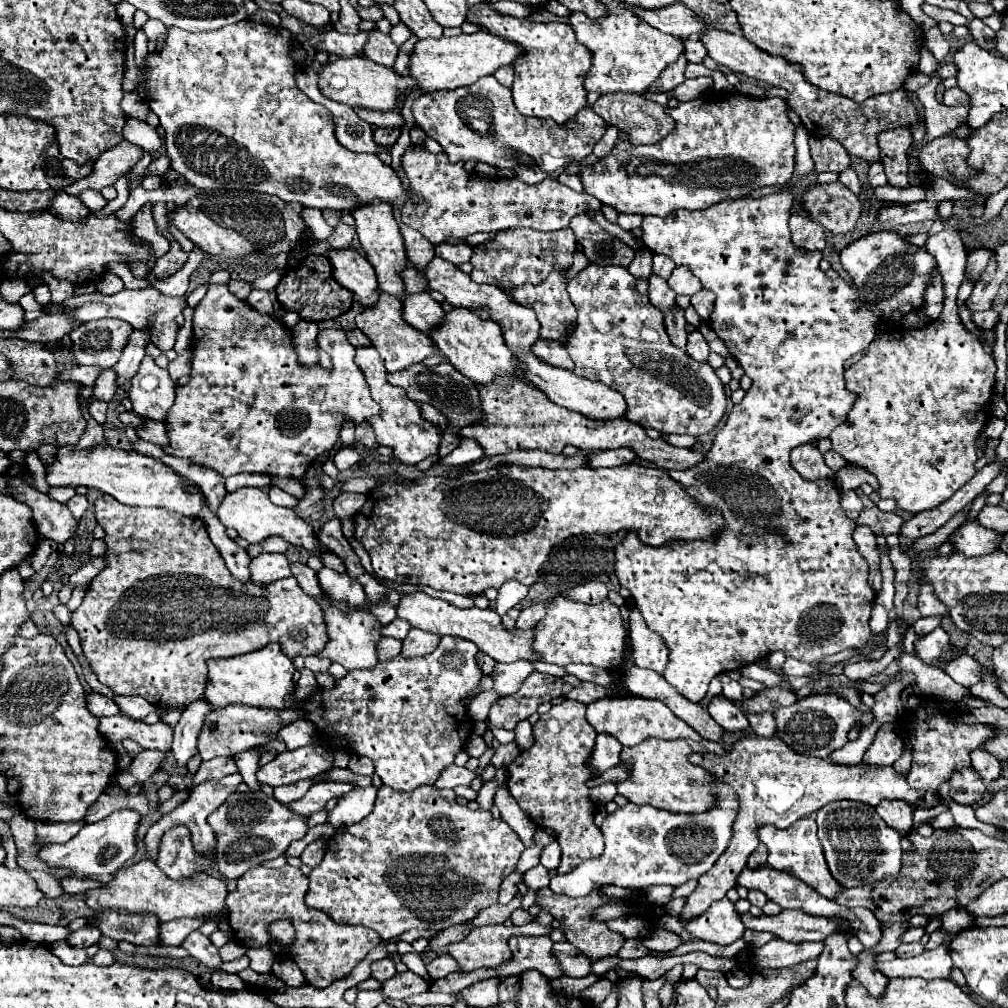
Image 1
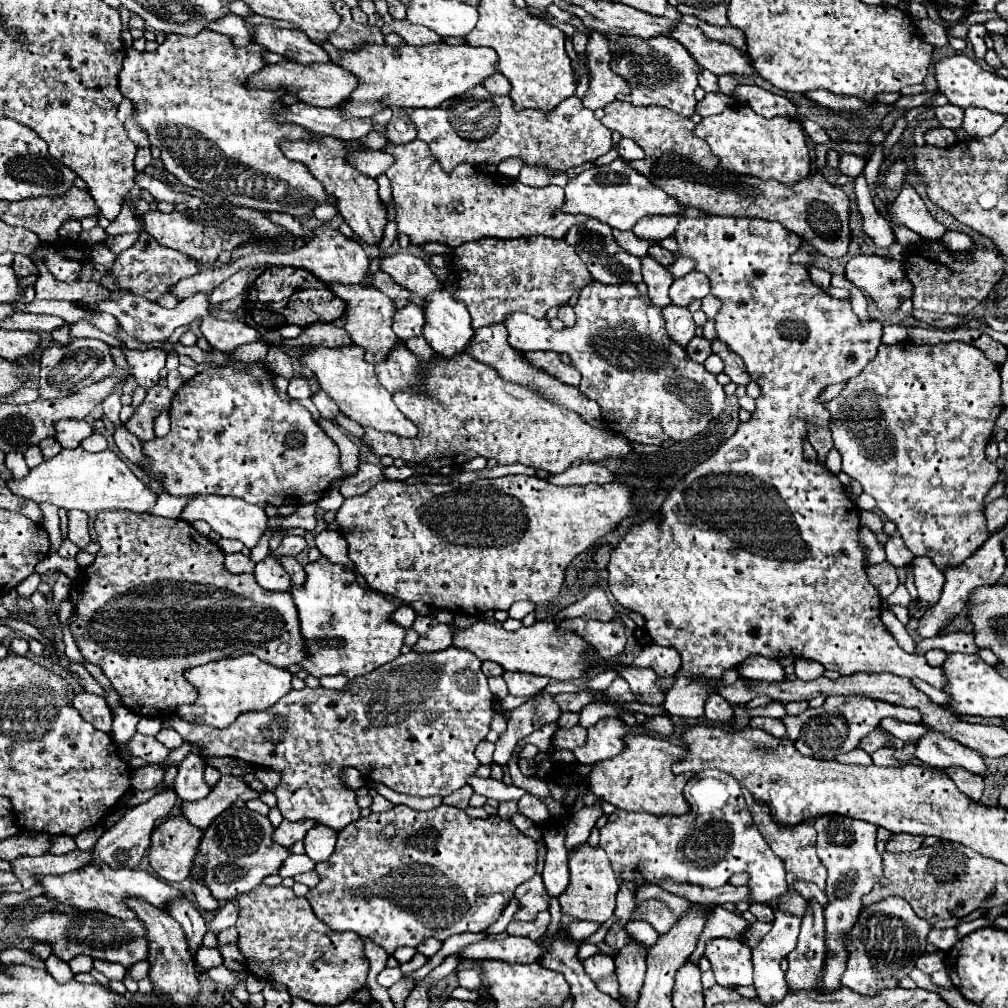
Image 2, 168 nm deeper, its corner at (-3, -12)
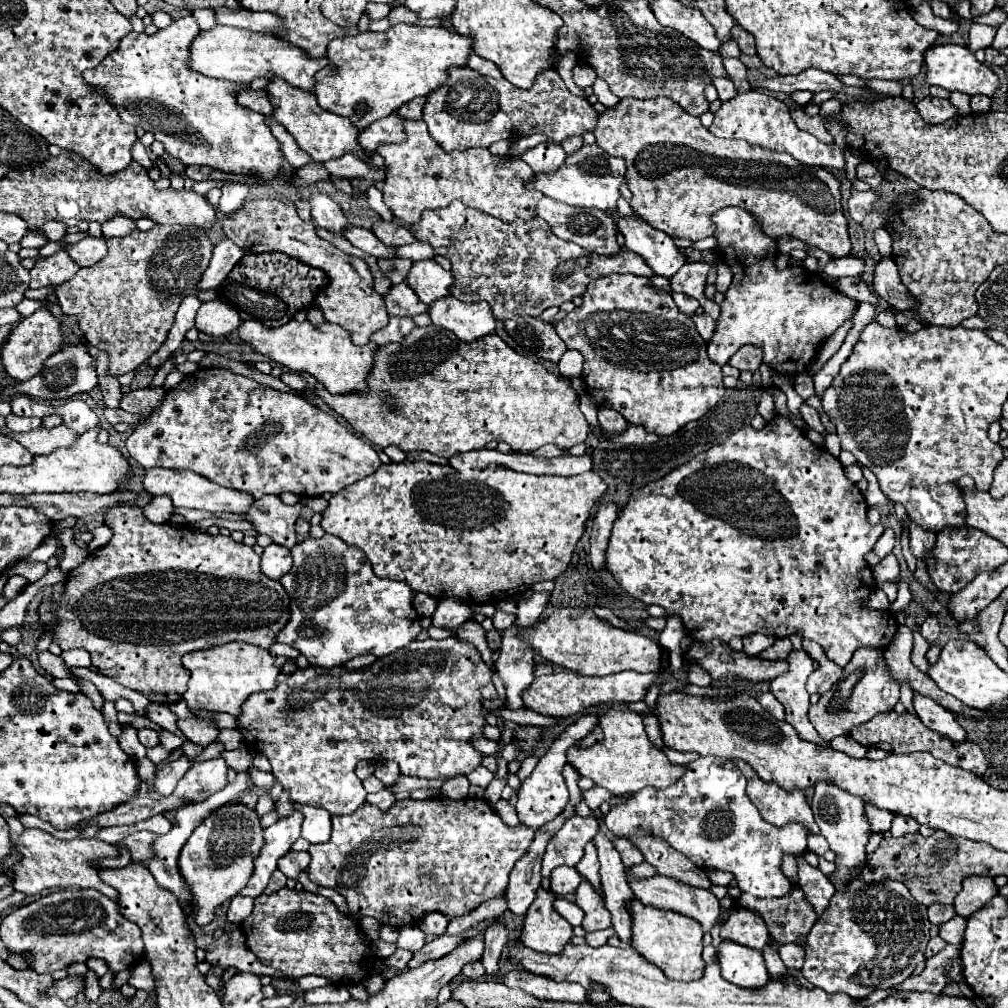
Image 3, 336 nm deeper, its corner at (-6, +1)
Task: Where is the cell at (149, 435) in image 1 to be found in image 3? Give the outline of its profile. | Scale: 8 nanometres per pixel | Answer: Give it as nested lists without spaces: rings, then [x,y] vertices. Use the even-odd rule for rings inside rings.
[[[146,386],[146,388],[138,388],[132,390],[128,394],[124,394],[120,408],[130,412],[130,414],[142,414],[142,416],[150,416],[154,414],[154,410],[158,410],[162,398],[166,398],[166,388],[164,386]]]

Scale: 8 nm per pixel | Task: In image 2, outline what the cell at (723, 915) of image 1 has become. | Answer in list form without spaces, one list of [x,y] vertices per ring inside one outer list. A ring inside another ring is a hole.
[[[715,939],[707,943],[705,957],[709,959],[715,979],[721,987],[735,989],[741,985],[753,985],[751,951],[735,939]]]

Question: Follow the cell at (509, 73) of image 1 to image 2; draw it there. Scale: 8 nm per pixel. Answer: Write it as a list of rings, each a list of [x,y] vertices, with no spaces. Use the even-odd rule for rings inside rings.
[[[495,71],[495,75],[491,75],[491,77],[487,77],[487,79],[483,81],[483,87],[485,87],[491,95],[509,95],[509,89],[511,89],[511,85],[507,83],[507,77],[501,75],[499,71]]]

